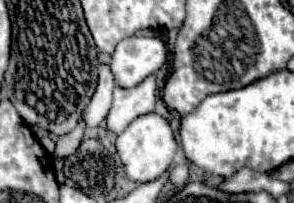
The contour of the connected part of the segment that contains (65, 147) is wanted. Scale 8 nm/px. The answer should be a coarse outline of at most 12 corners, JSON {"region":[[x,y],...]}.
{"region":[[79,122],[73,132],[57,140],[55,156],[65,156],[79,148],[87,124]]}

